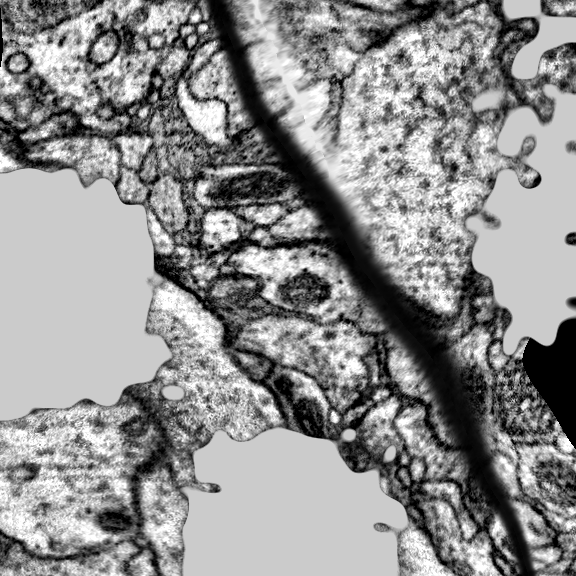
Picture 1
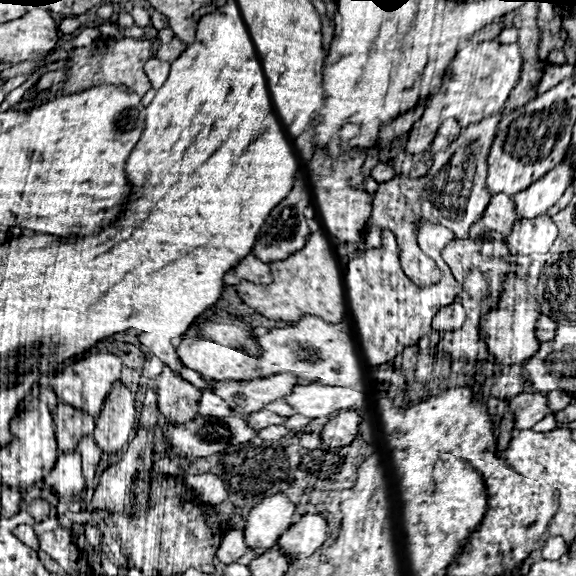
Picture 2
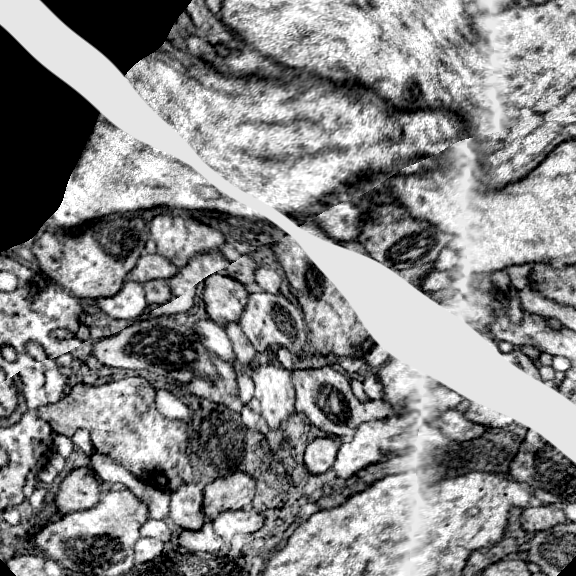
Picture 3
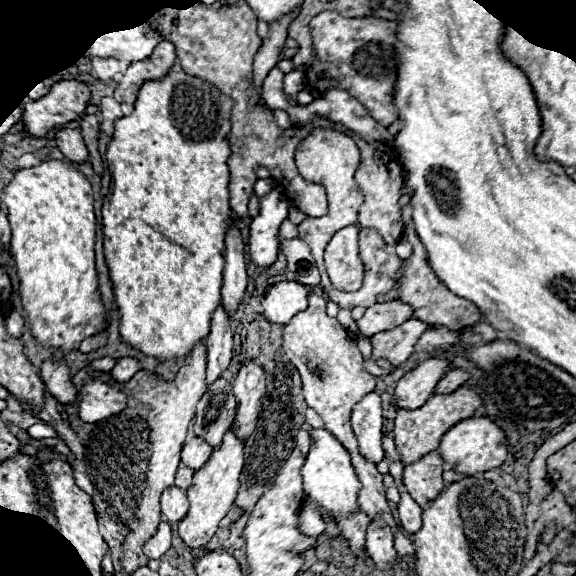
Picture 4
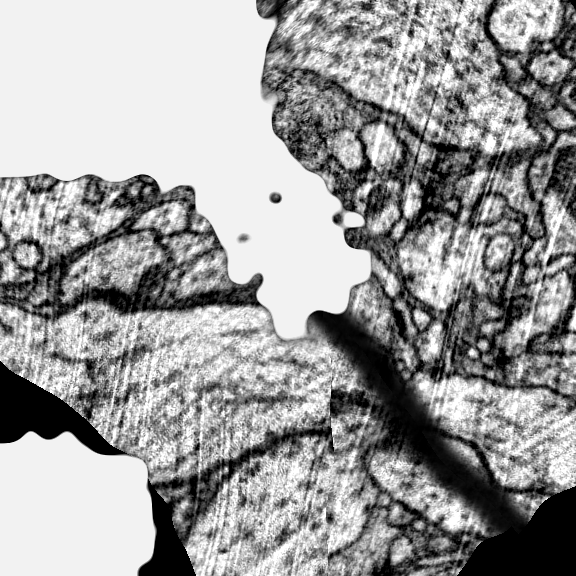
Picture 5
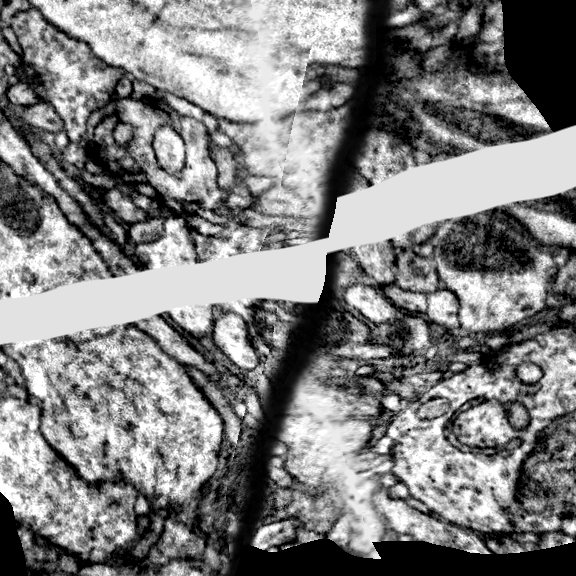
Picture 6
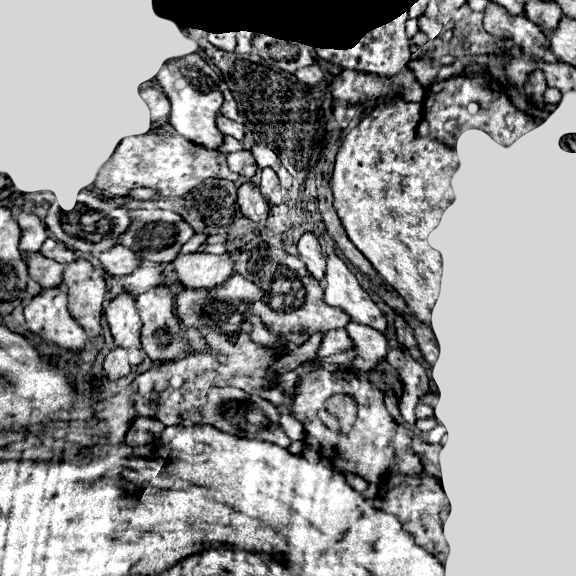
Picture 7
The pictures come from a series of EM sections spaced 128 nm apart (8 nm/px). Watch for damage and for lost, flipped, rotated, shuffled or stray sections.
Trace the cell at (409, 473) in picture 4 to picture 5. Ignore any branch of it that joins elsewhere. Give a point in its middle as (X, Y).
(187, 248)

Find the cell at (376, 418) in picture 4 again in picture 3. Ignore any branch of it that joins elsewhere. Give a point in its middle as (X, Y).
(271, 321)

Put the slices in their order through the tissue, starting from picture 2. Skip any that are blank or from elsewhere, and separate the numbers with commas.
2, 1, 5, 3, 7, 6, 4

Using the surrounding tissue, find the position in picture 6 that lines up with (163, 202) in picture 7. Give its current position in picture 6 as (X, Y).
(326, 359)

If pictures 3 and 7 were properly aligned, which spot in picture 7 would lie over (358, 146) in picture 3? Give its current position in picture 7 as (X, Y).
(95, 452)

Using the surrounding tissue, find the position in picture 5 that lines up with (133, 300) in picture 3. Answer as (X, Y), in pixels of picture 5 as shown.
(177, 222)

